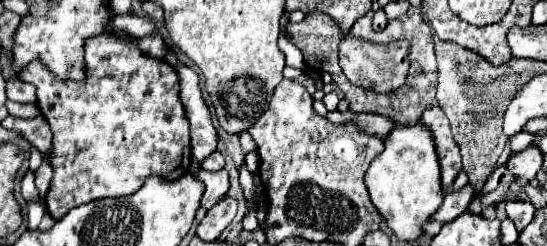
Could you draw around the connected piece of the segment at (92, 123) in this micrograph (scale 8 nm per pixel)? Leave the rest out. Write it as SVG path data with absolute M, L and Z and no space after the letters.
M100 34L86 40L84 46L86 78L82 82L58 80L50 74L42 62L34 60L26 64L18 78L22 82L32 82L38 90L38 106L46 116L54 134L54 154L52 170L54 178L46 194L46 206L52 218L60 220L70 208L110 196L134 194L148 176L160 176L164 180L176 180L186 174L190 154L188 118L180 102L180 80L166 60L158 60L142 54L138 48L138 38L118 38L116 34Z

